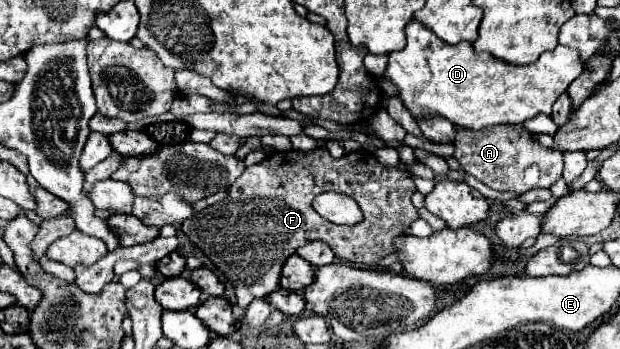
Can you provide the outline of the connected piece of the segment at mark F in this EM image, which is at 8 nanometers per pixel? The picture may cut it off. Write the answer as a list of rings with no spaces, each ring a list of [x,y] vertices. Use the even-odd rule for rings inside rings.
[[[318,148],[308,154],[302,154],[296,150],[276,152],[276,154],[270,154],[264,162],[256,166],[248,166],[230,186],[230,192],[224,200],[204,208],[202,212],[196,212],[188,220],[178,222],[176,230],[182,230],[214,262],[214,266],[234,286],[238,304],[246,308],[254,298],[262,298],[278,290],[278,278],[286,258],[294,254],[296,248],[304,246],[310,240],[322,240],[332,248],[332,252],[338,258],[356,262],[356,264],[366,264],[366,266],[374,266],[380,258],[392,254],[394,238],[408,234],[410,222],[418,218],[416,208],[410,202],[410,196],[414,190],[416,190],[414,182],[404,172],[400,172],[398,168],[382,166],[376,160],[376,156],[368,150],[350,152],[340,160],[334,160],[326,148]],[[330,190],[348,194],[362,210],[364,220],[354,226],[340,226],[326,218],[320,218],[320,214],[312,208],[312,200],[318,194],[330,192]]]

